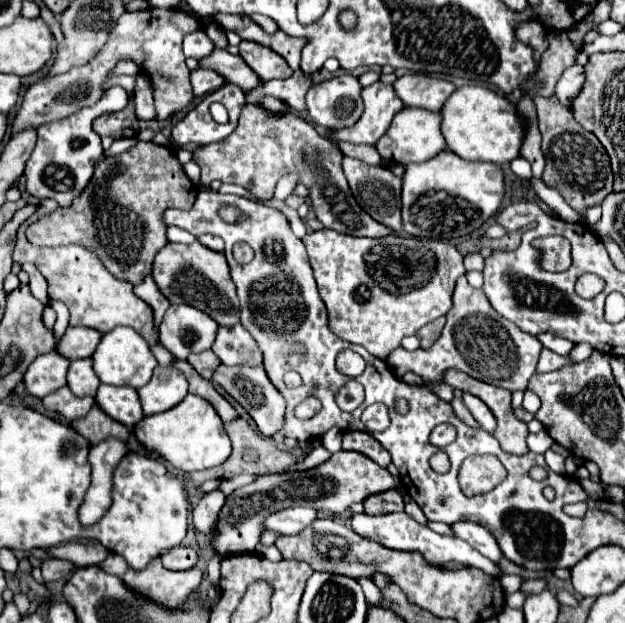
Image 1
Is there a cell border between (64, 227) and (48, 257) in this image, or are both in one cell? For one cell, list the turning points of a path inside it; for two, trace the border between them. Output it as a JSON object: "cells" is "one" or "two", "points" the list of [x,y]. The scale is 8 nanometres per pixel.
{"cells":"two","points":[[27,239],[28,242],[37,247],[45,247],[47,245],[49,247],[60,247],[75,244],[85,248]]}

